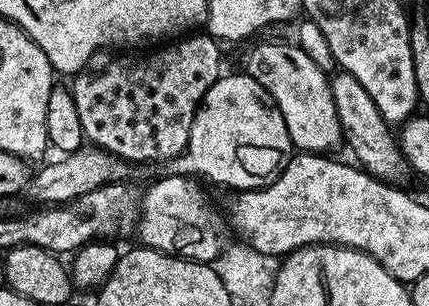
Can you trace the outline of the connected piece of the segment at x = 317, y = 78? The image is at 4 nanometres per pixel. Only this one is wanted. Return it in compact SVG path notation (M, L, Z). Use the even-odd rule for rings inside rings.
M262 42L247 52L244 70L270 93L284 118L294 148L302 152L330 152L337 142L343 141L327 71L321 70L298 45Z

